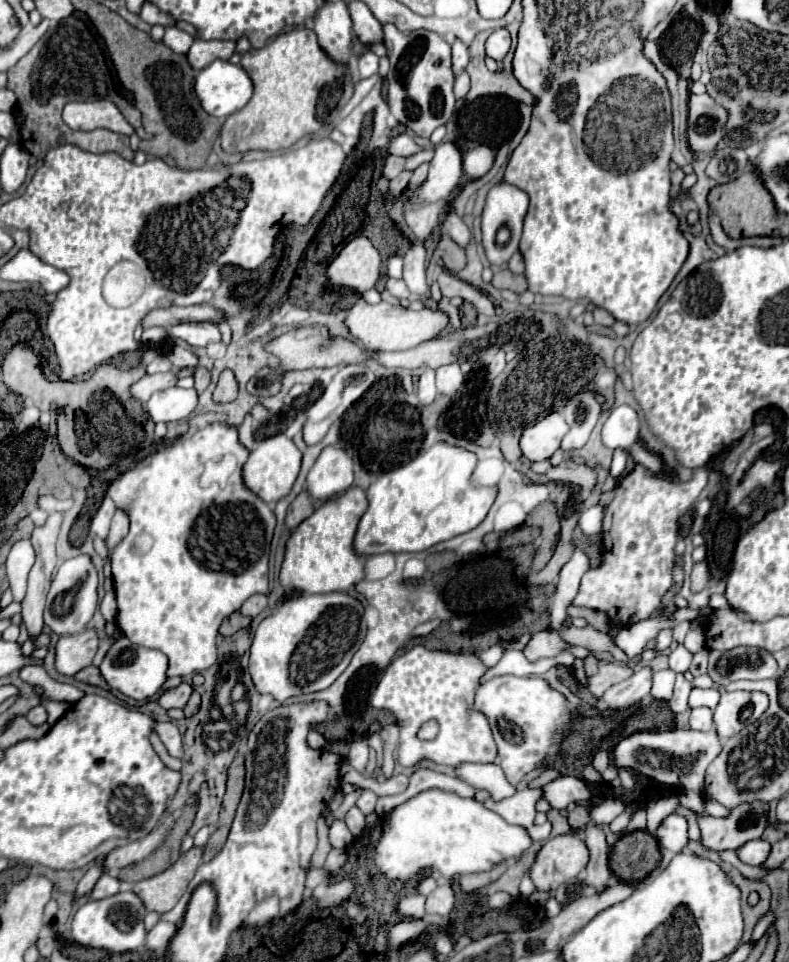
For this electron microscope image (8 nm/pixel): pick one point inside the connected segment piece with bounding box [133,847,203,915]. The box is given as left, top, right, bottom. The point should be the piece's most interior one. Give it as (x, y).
(160, 893)

